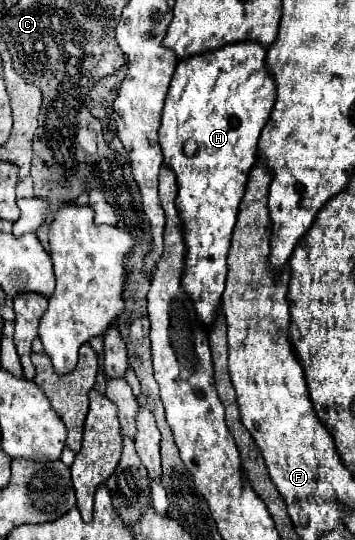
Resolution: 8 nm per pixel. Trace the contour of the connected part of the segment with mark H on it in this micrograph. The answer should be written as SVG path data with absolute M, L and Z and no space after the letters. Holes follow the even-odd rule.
M236 42L220 50L184 58L182 62L178 62L166 94L160 126L160 146L164 152L164 164L168 164L176 172L178 180L176 206L184 222L182 232L186 242L186 270L182 276L182 288L192 298L198 318L204 326L210 326L210 322L214 322L216 308L220 306L226 282L226 256L238 216L238 206L248 182L248 174L256 162L260 132L264 128L264 122L268 122L270 118L274 102L276 82L266 70L266 48L258 46L256 42ZM188 138L198 142L198 152L192 158L182 152L182 146Z

